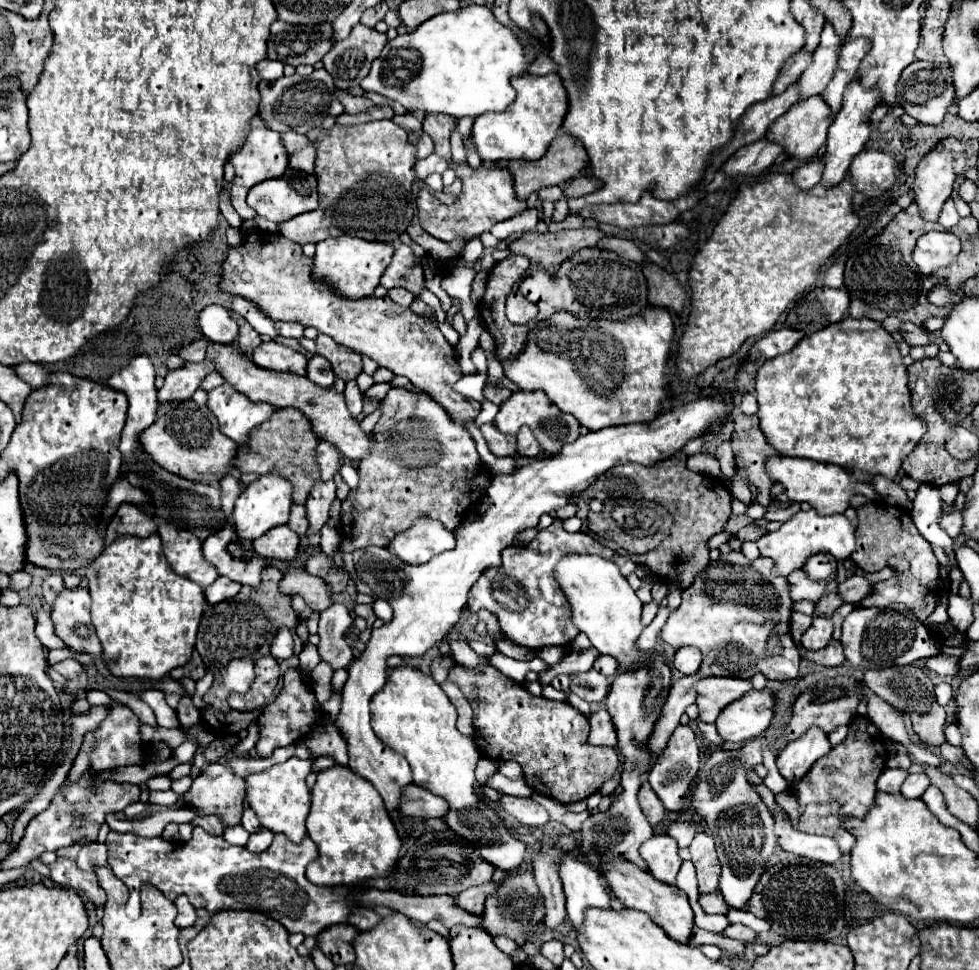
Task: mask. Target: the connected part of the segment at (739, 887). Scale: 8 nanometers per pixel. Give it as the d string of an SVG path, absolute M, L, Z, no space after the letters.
M773 725L759 735L757 739L751 739L745 747L737 749L737 751L715 751L709 755L709 759L705 761L701 775L699 775L699 783L693 789L693 807L695 811L705 819L711 835L715 837L715 845L717 845L717 857L721 861L721 877L719 877L719 891L723 893L725 901L735 907L735 909L745 909L745 905L749 903L755 885L759 883L759 877L763 875L763 871L767 869L767 859L775 853L777 849L777 837L773 831L773 817L769 813L769 809L763 805L759 793L755 791L755 787L749 783L747 779L747 771L755 769L755 765L763 763L763 757L759 757L759 751L763 747L771 747L777 741L777 735L773 731Z

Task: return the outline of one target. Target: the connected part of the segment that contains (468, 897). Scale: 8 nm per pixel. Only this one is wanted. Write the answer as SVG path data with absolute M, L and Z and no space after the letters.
M491 881L489 885L483 885L483 887L471 887L471 889L459 893L459 895L455 897L455 905L457 905L459 909L471 913L471 915L481 915L481 913L483 913L483 899L485 899L491 891L495 891L495 883L493 883L493 881Z

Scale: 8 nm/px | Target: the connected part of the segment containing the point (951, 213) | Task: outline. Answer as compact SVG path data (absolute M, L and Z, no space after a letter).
M947 199L947 203L943 205L943 211L941 211L941 215L939 215L939 223L941 223L945 229L949 229L949 227L957 225L959 219L961 219L961 217L959 217L959 213L957 213L957 209L955 209L953 199Z

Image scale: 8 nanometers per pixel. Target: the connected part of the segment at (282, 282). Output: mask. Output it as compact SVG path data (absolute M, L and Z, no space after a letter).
M253 233L243 239L241 247L229 247L227 261L223 263L221 287L231 295L243 295L253 303L259 303L267 315L275 317L273 321L299 321L305 327L315 327L335 343L371 357L379 367L387 367L395 375L407 377L419 391L437 401L451 421L461 427L479 415L481 405L453 389L461 377L461 369L453 355L453 347L437 325L427 323L411 309L403 311L403 307L389 297L377 299L371 295L357 301L339 299L329 289L313 285L311 265L313 259L301 253L299 243L293 243L279 233L275 233L275 237L269 233Z

